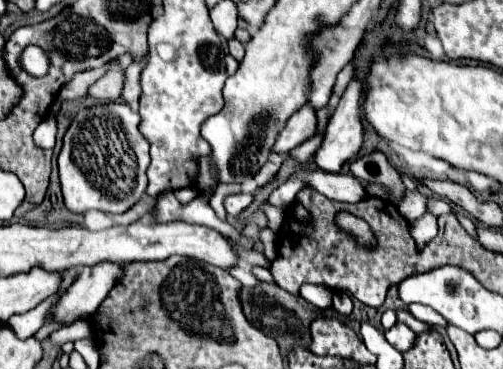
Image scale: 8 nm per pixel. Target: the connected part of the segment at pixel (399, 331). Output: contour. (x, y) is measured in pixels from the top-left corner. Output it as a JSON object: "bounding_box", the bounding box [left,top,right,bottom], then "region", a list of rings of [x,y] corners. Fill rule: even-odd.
{"bounding_box":[385,323,415,353],"region":[[[395,323],[391,329],[385,331],[385,337],[401,353],[407,351],[407,349],[411,349],[413,341],[415,341],[415,333],[405,323]]]}

